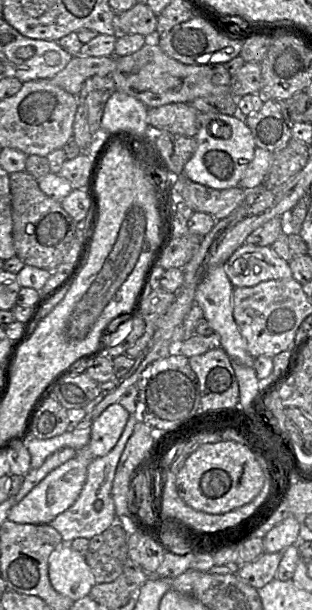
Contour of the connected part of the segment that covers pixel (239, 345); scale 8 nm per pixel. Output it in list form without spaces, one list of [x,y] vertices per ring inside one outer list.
[[[217,265],[209,268],[205,277],[197,285],[194,295],[194,302],[199,305],[203,311],[204,319],[208,321],[213,328],[214,333],[220,337],[221,348],[233,360],[240,364],[254,368],[253,358],[248,350],[246,341],[241,335],[239,328],[233,317],[232,294],[235,287],[231,284],[223,265]]]

